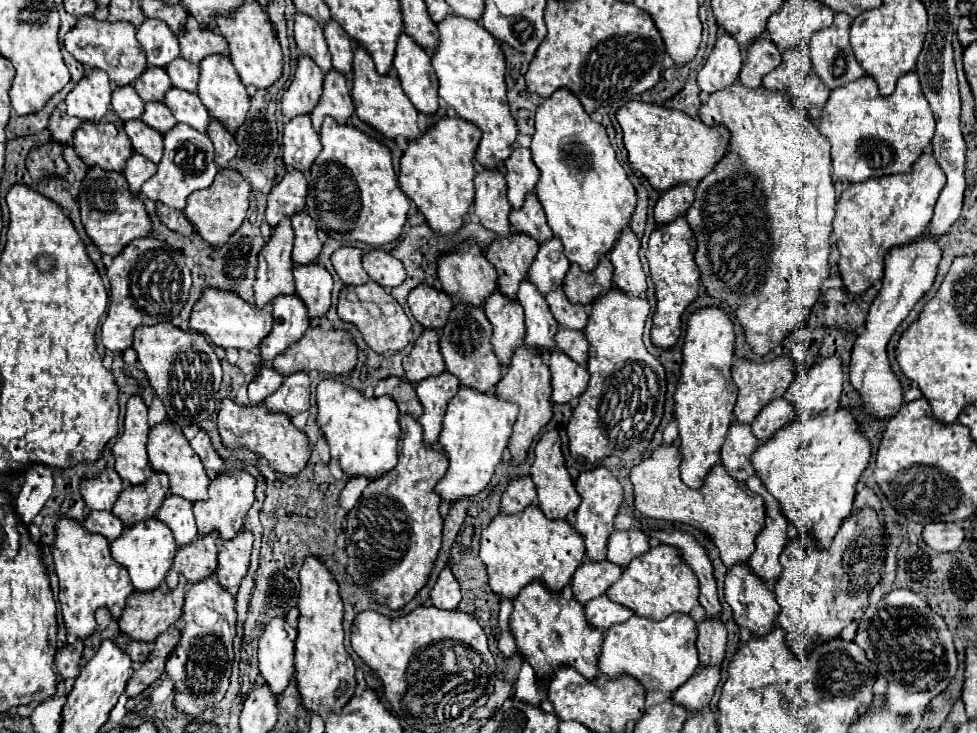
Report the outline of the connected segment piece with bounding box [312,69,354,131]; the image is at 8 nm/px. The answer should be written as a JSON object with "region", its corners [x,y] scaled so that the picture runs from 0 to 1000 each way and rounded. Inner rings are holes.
{"region":[[[338,94],[332,108],[332,127],[325,138],[325,143],[319,151],[319,171],[323,179],[328,179],[328,171],[334,157],[346,162],[346,168],[352,168],[362,151],[362,141],[356,121],[356,108],[344,97]]]}

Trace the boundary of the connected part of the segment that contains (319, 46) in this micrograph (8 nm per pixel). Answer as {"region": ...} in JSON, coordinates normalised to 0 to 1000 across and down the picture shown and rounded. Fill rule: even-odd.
{"region":[[[303,15],[301,53],[303,53],[305,67],[311,75],[317,75],[332,100],[340,91],[338,72],[336,72],[336,64],[332,56],[332,45],[330,45],[328,31],[323,31],[323,26],[315,26],[315,20]]]}

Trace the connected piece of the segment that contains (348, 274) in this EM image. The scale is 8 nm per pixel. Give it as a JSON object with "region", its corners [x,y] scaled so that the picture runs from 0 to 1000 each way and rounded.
{"region":[[[348,337],[340,345],[340,362],[354,389],[373,389],[379,383],[377,372],[371,367],[371,340]]]}

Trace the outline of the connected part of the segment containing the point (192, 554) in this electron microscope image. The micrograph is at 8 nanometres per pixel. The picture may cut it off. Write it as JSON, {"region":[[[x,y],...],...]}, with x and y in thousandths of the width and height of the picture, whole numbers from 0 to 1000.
{"region":[[[217,724],[209,730],[207,735],[201,735],[188,746],[182,749],[178,768],[170,784],[170,798],[178,801],[180,787],[186,782],[192,793],[205,793],[219,782],[223,765],[223,724]]]}

